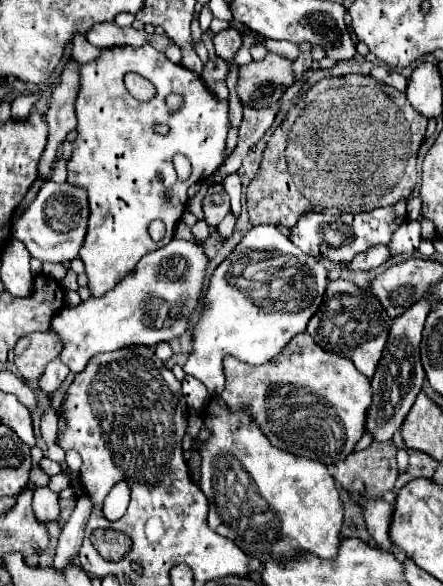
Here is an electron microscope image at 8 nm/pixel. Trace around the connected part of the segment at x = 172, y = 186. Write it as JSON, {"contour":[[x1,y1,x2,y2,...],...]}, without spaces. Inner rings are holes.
{"contour":[[144,44,140,48,132,46,112,46,104,48,102,54,84,64,80,68,80,92,76,100,76,118,78,118,78,138,74,140,72,158,68,162,68,182,76,188,84,188,88,194,90,218,84,244,80,248,80,258,86,266,88,288,92,296,104,296,112,290,134,266,138,260,162,246,166,246,174,238,174,226,182,216,188,194,186,190,212,176,212,172,222,164,222,154,226,150,226,134,230,130,228,122,228,102,218,102,210,96,200,76,182,68,180,64,170,62,164,52,158,52,154,46],[136,72,150,80,156,88,156,96,148,102,134,100,124,88,124,74],[176,92,184,96,184,106,176,114,170,114,164,102,164,96],[154,124,166,124,170,130,168,134,160,136,154,132],[174,154,184,154,192,164,192,176,186,182,176,180,176,172,172,166],[164,192,172,192,172,200,164,202],[152,220,162,220,166,224,166,236,160,242,154,242,148,236,148,224]]}

